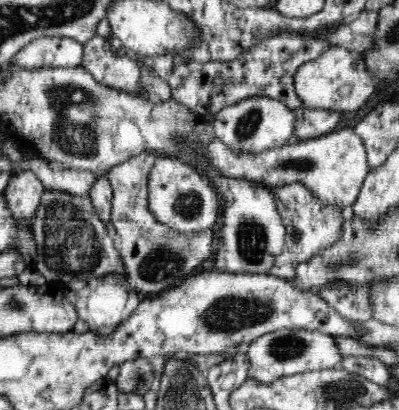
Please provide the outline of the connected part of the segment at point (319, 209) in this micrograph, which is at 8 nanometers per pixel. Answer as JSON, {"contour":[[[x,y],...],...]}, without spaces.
{"contour":[[[299,183],[273,188],[272,193],[275,196],[277,211],[287,233],[282,254],[275,258],[274,266],[268,273],[276,276],[276,278],[290,281],[295,276],[295,268],[298,264],[310,260],[310,257],[319,253],[323,248],[334,244],[339,239],[344,218],[342,217],[341,208],[320,203],[306,187],[299,186]]]}

